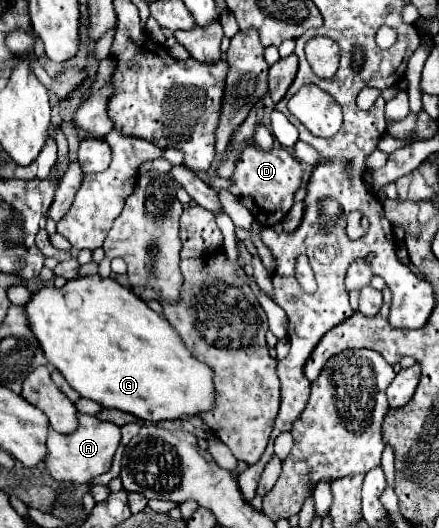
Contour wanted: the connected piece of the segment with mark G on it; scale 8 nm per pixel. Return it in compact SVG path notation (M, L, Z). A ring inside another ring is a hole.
M89 275L71 279L61 289L41 287L31 293L23 311L49 365L55 367L81 397L93 399L103 407L131 413L143 421L177 419L213 407L213 371L185 349L167 319L159 317L131 289L119 285L117 279Z

